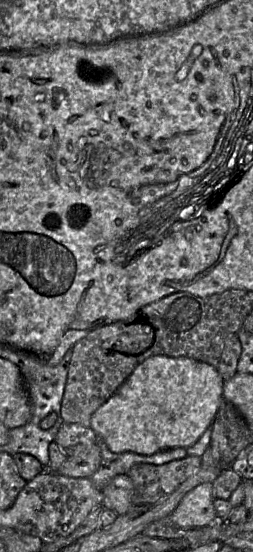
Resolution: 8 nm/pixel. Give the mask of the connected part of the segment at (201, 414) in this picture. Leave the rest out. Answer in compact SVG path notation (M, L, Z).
M150 356L141 362L91 416L89 427L114 453L152 455L173 448L189 448L211 427L223 398L225 380L218 369L189 357Z

